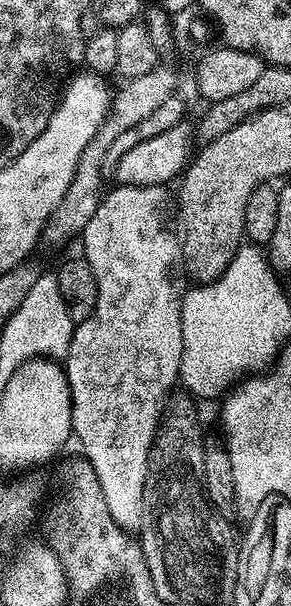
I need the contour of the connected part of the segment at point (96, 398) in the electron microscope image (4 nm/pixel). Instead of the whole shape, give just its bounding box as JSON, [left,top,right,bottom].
[64,184,184,534]

